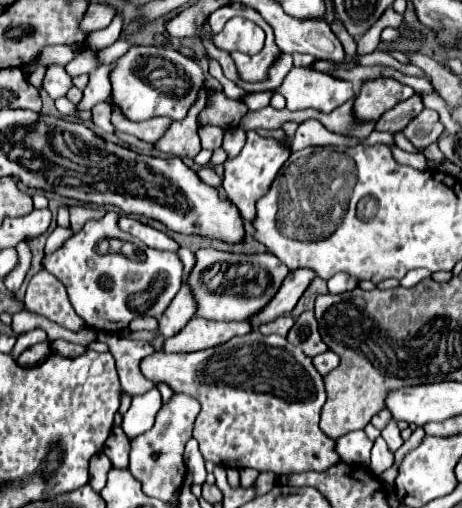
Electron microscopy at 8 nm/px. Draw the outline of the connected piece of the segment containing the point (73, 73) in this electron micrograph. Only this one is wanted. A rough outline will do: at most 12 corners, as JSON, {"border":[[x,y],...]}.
{"border":[[84,49],[68,65],[70,77],[90,75],[98,67],[98,51]]}

